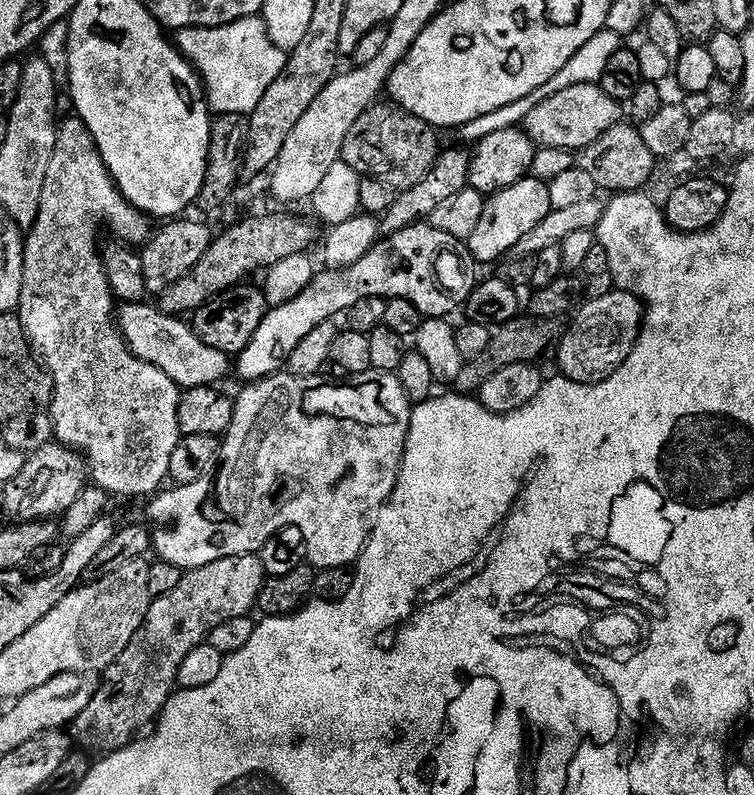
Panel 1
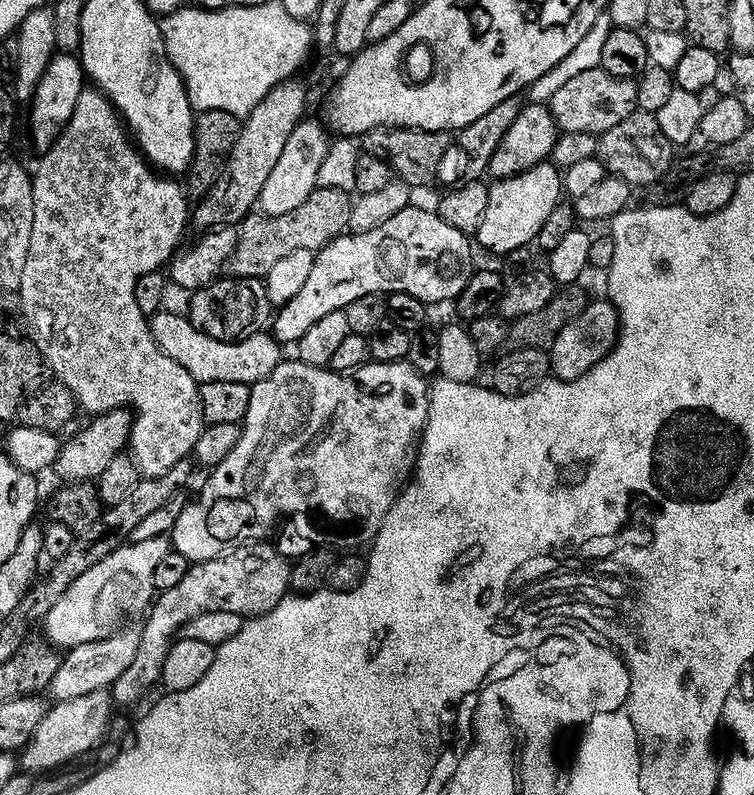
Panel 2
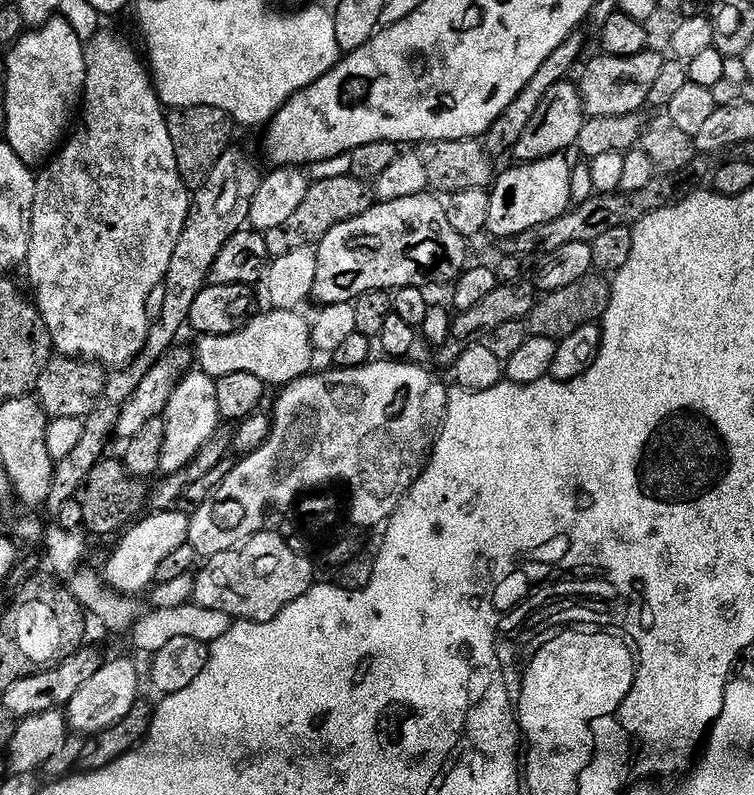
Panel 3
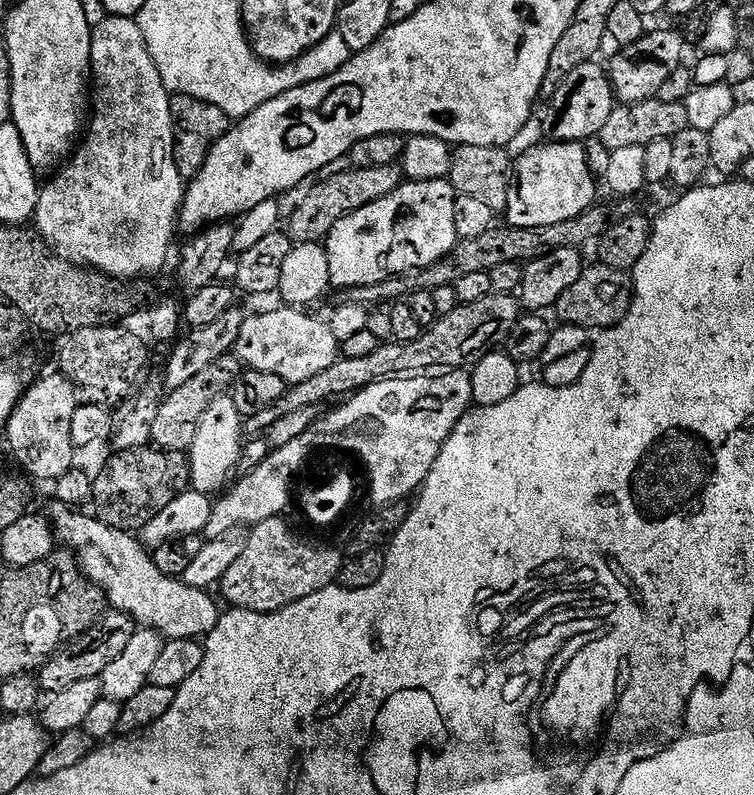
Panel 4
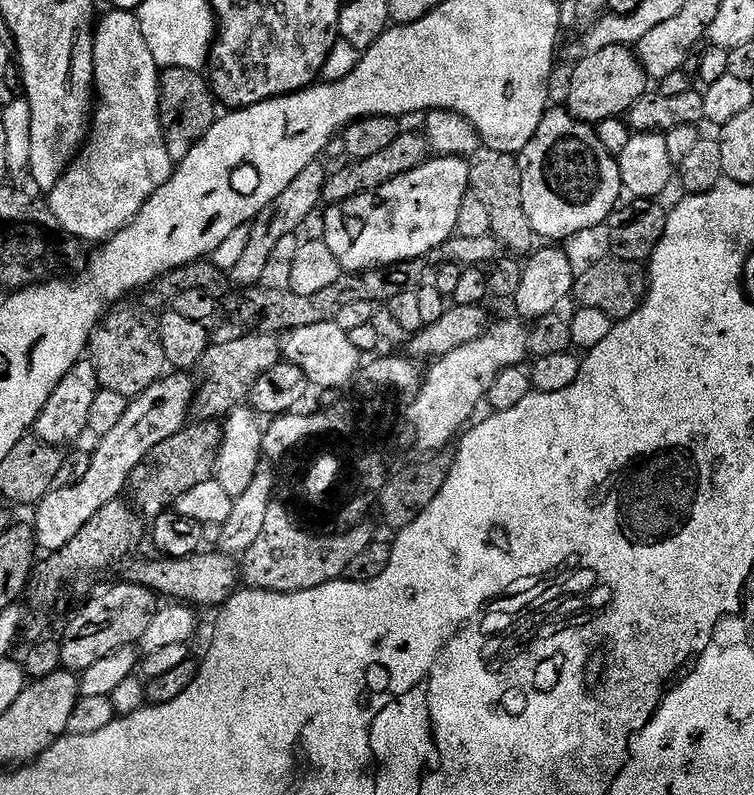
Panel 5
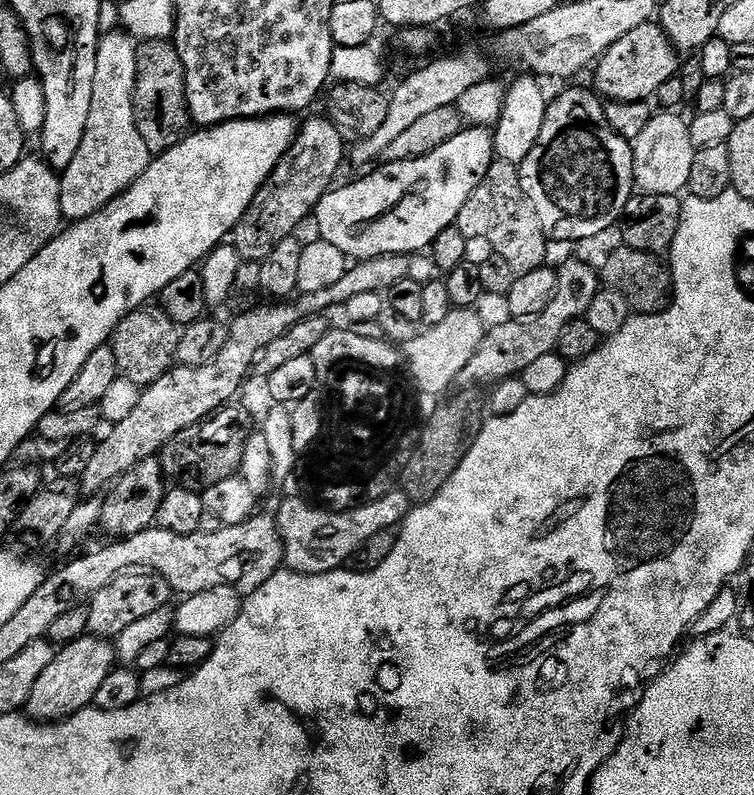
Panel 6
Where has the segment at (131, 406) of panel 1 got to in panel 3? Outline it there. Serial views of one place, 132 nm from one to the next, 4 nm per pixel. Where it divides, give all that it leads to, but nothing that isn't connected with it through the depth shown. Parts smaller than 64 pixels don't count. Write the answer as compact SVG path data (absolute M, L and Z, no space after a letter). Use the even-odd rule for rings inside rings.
M108 30L100 31L94 39L87 41L84 45L84 52L85 64L88 67L85 72L85 86L82 95L82 114L84 112L84 117L80 120L80 129L78 129L76 133L74 133L75 131L71 133L67 143L55 153L54 159L43 169L45 172L42 174L39 173L39 175L36 176L36 193L34 194L34 206L32 207L32 233L30 234L30 250L28 251L26 269L28 268L28 276L32 279L33 286L36 287L36 296L34 295L35 306L38 311L40 311L40 317L46 322L46 326L50 330L53 349L55 349L59 355L74 356L85 360L95 360L105 366L111 366L111 364L118 364L116 366L127 366L144 351L144 343L148 337L148 325L150 323L146 318L146 298L150 298L150 290L154 290L154 286L164 283L164 275L170 266L170 258L174 254L174 246L178 246L178 238L182 238L182 226L186 226L186 218L188 217L188 209L190 207L190 189L185 186L180 177L178 158L174 154L174 142L170 142L170 130L168 129L166 109L164 105L160 103L159 96L156 95L154 81L150 75L149 69L142 63L141 53L139 56L122 37L115 36L114 33L108 32ZM199 370L189 371L188 375L177 384L170 402L166 406L163 417L164 441L162 442L162 458L160 472L167 474L182 470L195 460L197 454L206 446L210 434L220 427L220 411L218 410L218 390L216 380Z

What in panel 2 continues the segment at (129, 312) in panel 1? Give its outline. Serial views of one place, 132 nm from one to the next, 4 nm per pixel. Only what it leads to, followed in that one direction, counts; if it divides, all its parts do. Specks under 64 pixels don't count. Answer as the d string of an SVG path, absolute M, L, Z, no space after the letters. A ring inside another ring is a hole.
M161 310L151 317L154 342L158 342L161 350L174 358L174 362L178 362L178 366L182 366L182 370L186 370L186 374L195 378L199 385L210 382L242 382L251 386L266 380L282 362L282 348L275 335L250 336L247 340L237 340L235 344L218 342L198 331L187 315L175 316L168 311Z

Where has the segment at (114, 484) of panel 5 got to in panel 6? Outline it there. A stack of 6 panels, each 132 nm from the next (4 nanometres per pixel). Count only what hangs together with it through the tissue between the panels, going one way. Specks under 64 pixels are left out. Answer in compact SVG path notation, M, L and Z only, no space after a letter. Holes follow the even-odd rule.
M386 254L378 258L370 258L353 263L346 274L342 274L339 282L326 290L314 290L297 295L287 302L268 302L261 308L252 308L244 312L236 321L228 324L226 346L218 350L218 358L214 358L206 366L185 368L174 366L158 382L147 385L140 393L140 401L130 415L107 430L108 437L97 443L94 458L90 458L82 477L82 488L88 494L100 494L115 484L124 472L138 466L143 459L155 457L180 432L190 426L207 420L221 408L231 405L232 400L240 392L248 371L253 371L260 355L277 338L282 338L290 326L302 322L311 316L323 316L334 306L355 298L358 294L386 294L390 286L398 286L398 282L409 279L408 256Z

